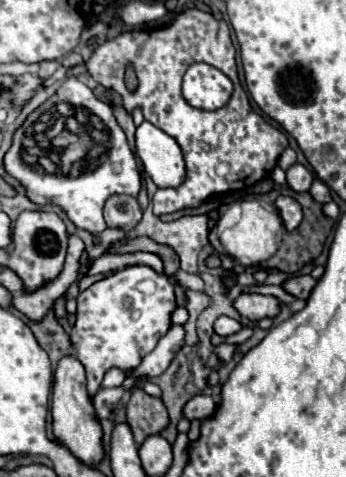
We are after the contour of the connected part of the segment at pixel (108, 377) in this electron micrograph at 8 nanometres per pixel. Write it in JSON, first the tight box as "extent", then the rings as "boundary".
{"extent":[102,369,124,387],"boundary":[[[110,369],[110,371],[104,375],[102,387],[118,387],[122,381],[124,381],[124,371],[120,371],[120,369]]]}

